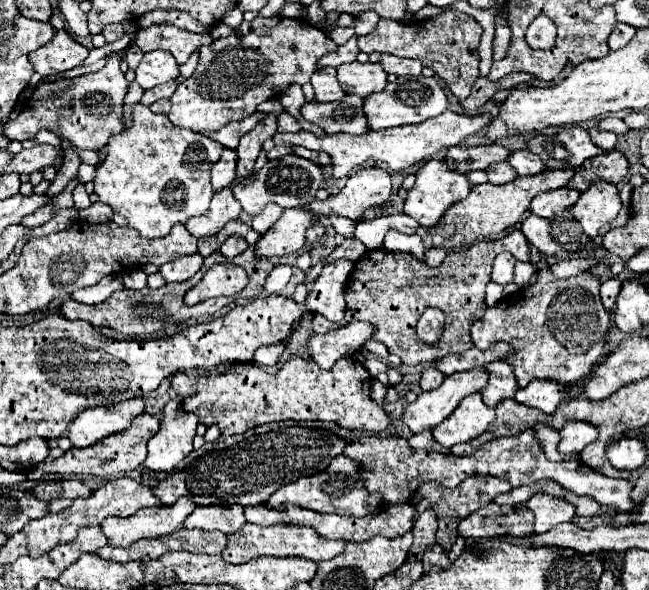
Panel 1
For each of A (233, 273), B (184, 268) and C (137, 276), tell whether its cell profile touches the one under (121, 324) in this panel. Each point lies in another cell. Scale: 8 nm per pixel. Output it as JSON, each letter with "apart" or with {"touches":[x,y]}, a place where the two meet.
{"A":{"touches":[185,302]},"B":{"touches":[176,281]},"C":{"touches":[135,289]}}

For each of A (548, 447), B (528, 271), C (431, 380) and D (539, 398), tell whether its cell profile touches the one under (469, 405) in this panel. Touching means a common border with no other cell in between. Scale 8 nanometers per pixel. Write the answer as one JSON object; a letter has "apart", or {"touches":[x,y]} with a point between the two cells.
{"A":"apart","B":"apart","C":"apart","D":"apart"}

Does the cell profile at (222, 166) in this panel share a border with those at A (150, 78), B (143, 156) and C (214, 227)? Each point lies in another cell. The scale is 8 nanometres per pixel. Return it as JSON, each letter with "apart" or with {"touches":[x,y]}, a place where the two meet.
{"A":"apart","B":{"touches":[210,170]},"C":{"touches":[223,189]}}

